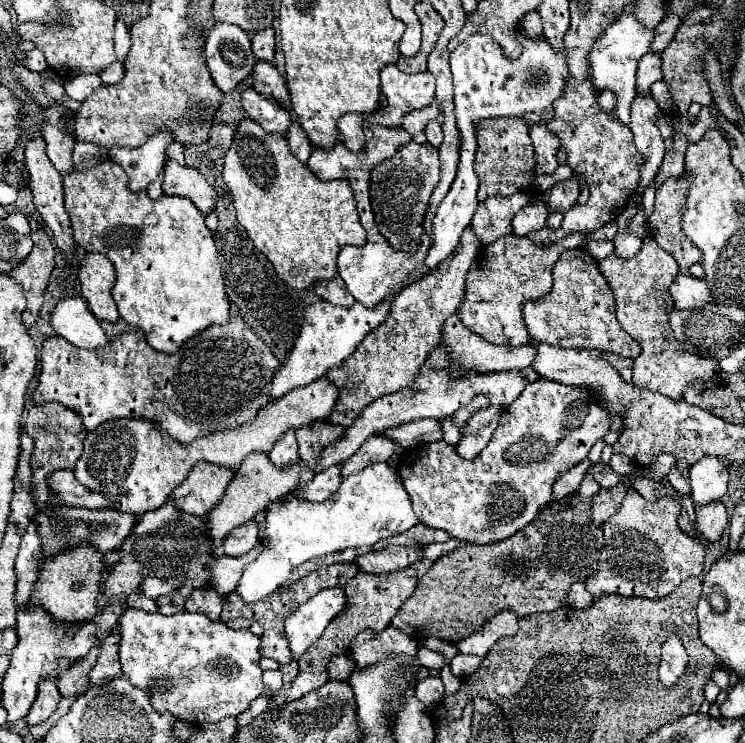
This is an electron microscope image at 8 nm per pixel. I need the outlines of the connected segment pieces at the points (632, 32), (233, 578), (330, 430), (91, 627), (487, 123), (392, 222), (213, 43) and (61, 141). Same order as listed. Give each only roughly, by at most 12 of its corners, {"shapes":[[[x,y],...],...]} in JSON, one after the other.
{"shapes":[[[624,12],[588,54],[594,86],[614,90],[630,124],[638,60],[654,28]],[[264,546],[240,558],[222,556],[212,564],[212,588],[230,594],[244,566],[256,560]],[[326,420],[296,432],[300,458],[314,468],[318,454],[344,436]],[[114,598],[86,624],[42,608],[18,612],[18,644],[2,682],[8,722],[24,718],[38,682],[104,640],[122,614]],[[522,118],[476,124],[478,200],[532,188]],[[410,140],[370,172],[374,222],[414,254],[440,178],[438,150]],[[216,24],[204,58],[214,84],[232,92],[256,58],[244,30]],[[42,122],[46,154],[64,176],[74,170],[74,136]]]}

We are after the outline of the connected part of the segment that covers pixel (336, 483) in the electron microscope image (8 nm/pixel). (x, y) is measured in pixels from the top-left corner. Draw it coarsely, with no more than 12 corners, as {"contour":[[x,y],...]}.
{"contour":[[340,466],[318,472],[290,494],[308,502],[330,498],[342,484]]}

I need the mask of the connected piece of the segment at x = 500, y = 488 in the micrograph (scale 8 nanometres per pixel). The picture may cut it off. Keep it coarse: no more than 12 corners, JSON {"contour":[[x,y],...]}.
{"contour":[[544,377],[458,462],[444,442],[398,466],[422,524],[494,544],[552,502],[604,438],[590,392]]}

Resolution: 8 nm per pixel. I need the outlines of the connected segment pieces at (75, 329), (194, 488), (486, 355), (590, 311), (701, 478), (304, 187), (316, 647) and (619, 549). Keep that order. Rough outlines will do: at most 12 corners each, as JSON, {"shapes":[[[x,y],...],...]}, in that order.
{"shapes":[[[82,298],[60,300],[56,336],[86,350],[110,344]],[[196,464],[172,492],[176,506],[208,514],[224,496],[236,468]],[[454,314],[442,326],[454,372],[526,368],[536,346],[484,342]],[[586,250],[564,252],[550,294],[522,306],[536,344],[632,360],[614,294]],[[714,456],[690,468],[694,506],[720,500],[728,468]],[[240,122],[222,176],[236,220],[302,292],[364,246],[346,180]],[[412,566],[358,572],[346,610],[298,658],[286,702],[328,680],[330,656],[380,632],[416,590]],[[628,488],[592,598],[658,600],[704,570],[678,500]]]}

